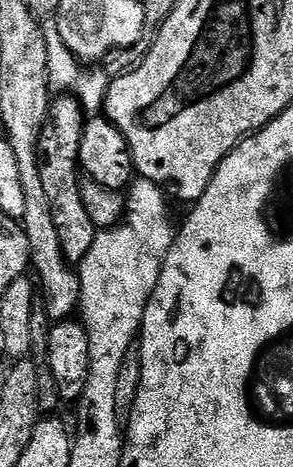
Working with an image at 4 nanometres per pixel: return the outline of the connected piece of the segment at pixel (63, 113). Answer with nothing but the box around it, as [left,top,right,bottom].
[36,96,97,264]

